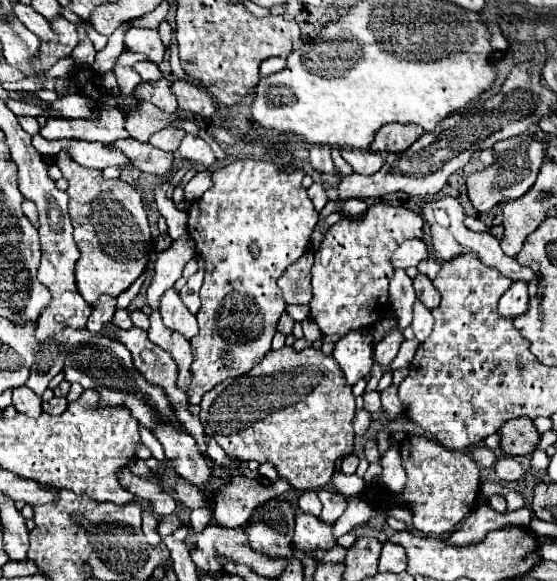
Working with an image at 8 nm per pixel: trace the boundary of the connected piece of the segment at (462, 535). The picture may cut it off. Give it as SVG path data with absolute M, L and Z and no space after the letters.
M482 502L464 520L464 524L456 532L452 532L452 536L448 538L448 544L466 546L472 542L480 542L486 536L486 532L490 532L490 530L498 530L504 526L528 526L530 520L532 520L530 508L520 508L510 514L498 514L486 502Z

